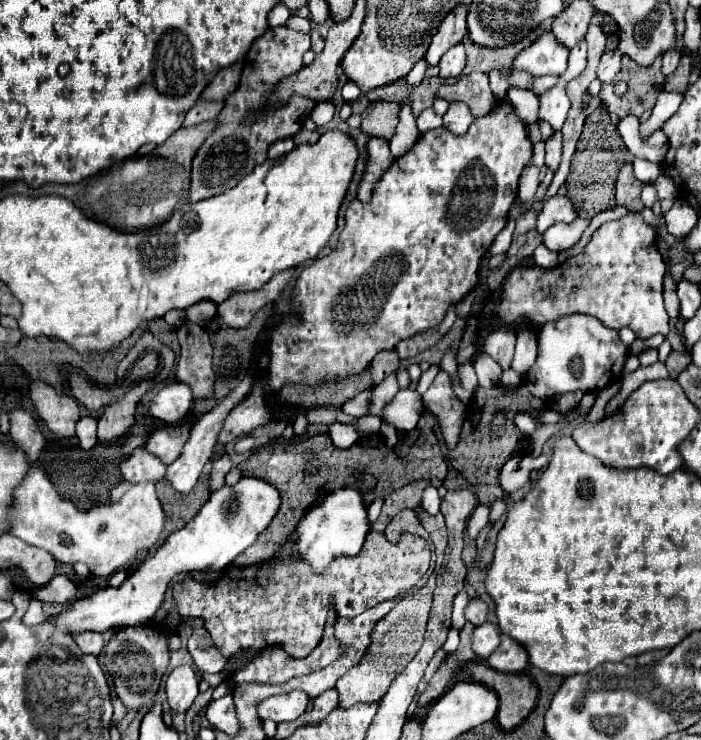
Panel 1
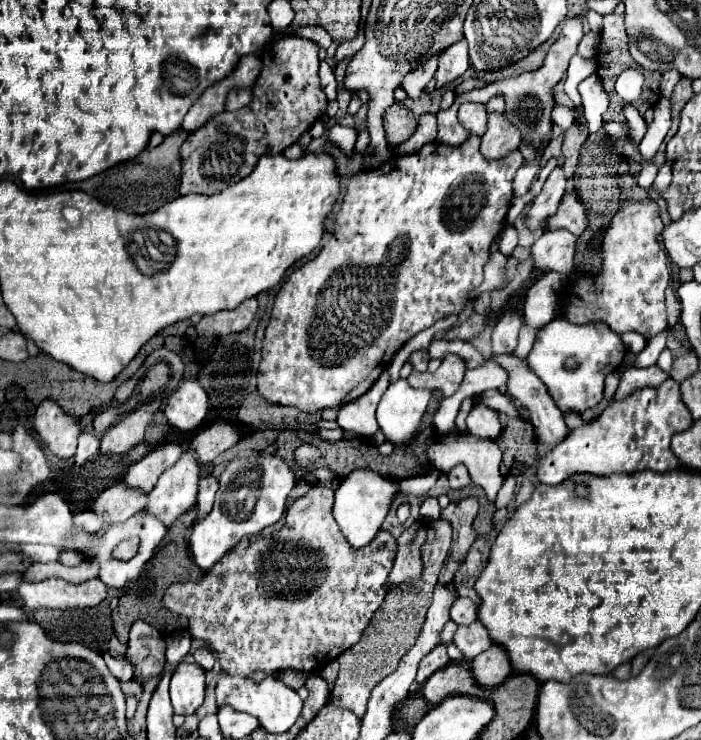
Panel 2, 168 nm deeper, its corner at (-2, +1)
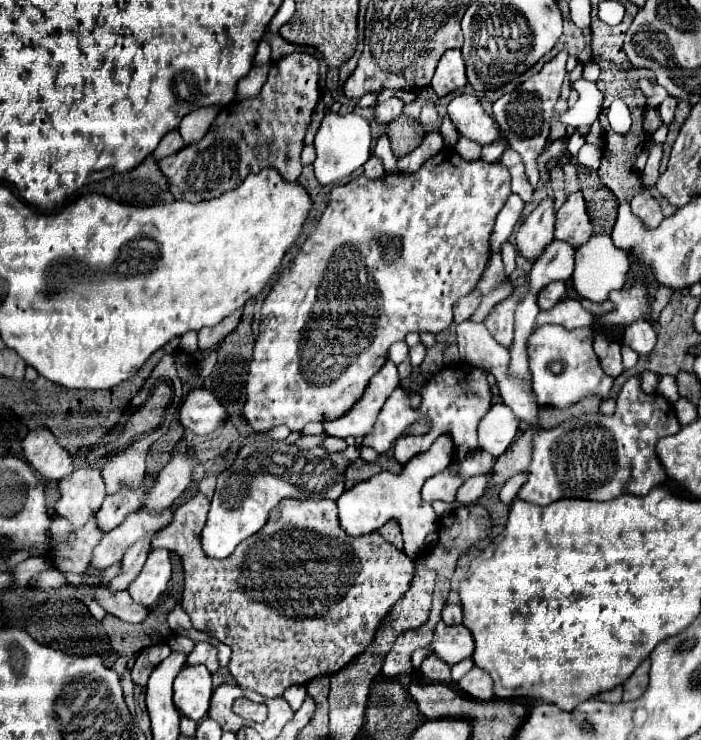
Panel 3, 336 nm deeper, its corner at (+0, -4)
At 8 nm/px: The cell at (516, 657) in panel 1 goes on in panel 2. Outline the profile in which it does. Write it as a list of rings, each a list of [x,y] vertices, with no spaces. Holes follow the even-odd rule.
[[[492,644],[486,652],[472,660],[472,674],[482,686],[498,686],[512,674],[512,662],[502,646]]]

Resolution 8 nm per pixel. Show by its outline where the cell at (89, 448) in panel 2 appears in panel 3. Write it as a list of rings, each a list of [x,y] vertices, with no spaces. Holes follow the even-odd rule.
[[[90,465],[76,467],[72,475],[58,483],[58,491],[60,499],[54,505],[56,515],[66,517],[74,527],[80,527],[90,515],[96,515],[106,497],[100,469]]]

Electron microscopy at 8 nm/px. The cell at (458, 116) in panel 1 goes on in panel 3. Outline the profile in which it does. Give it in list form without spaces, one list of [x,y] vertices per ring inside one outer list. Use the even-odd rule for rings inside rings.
[[[458,95],[448,105],[448,115],[458,131],[458,135],[476,141],[480,145],[496,143],[502,139],[498,123],[484,111],[482,103],[474,95]]]

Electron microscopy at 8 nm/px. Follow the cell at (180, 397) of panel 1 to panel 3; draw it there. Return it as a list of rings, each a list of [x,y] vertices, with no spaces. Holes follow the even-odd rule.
[[[206,389],[190,391],[180,407],[180,423],[184,425],[184,429],[190,429],[202,437],[210,435],[226,419],[226,409]]]

